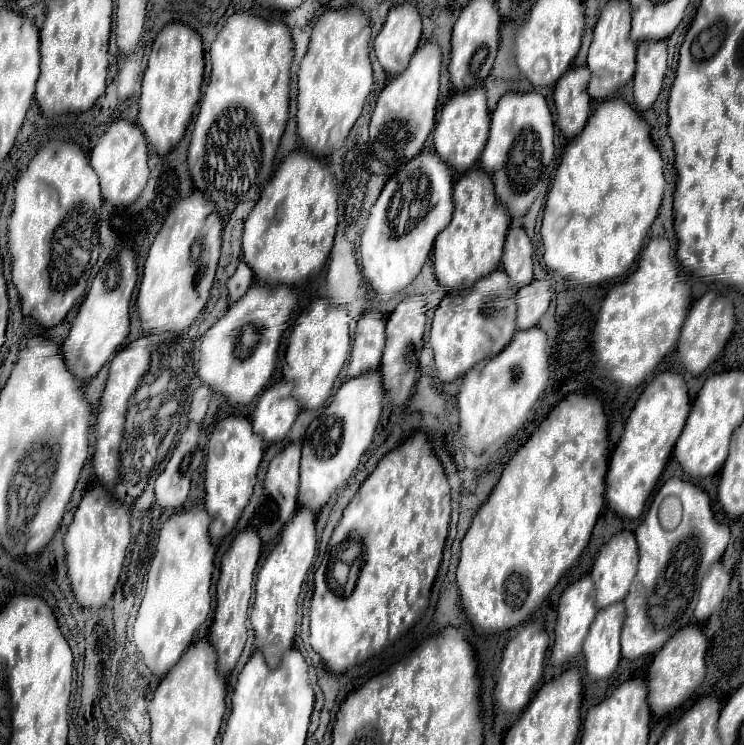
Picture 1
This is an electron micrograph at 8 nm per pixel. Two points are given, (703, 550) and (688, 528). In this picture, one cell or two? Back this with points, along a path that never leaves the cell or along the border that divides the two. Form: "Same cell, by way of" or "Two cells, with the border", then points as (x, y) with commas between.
Same cell, by way of (701, 537)

